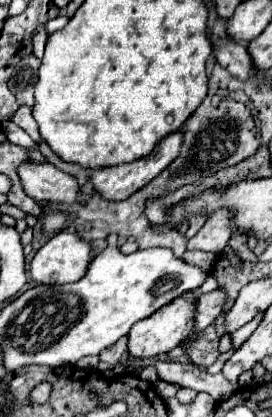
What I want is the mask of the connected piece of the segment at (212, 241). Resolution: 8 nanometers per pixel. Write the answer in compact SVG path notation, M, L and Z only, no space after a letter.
M215 210L205 226L187 242L187 250L203 250L221 254L231 238L231 210Z

